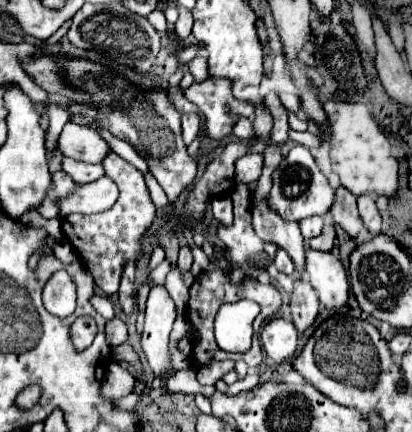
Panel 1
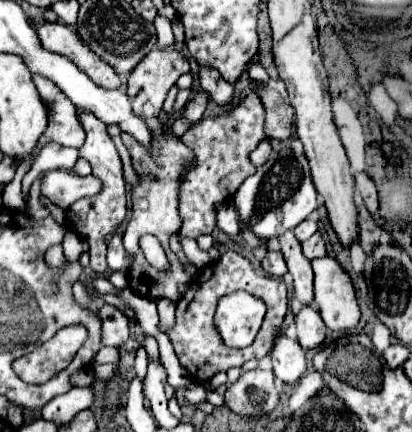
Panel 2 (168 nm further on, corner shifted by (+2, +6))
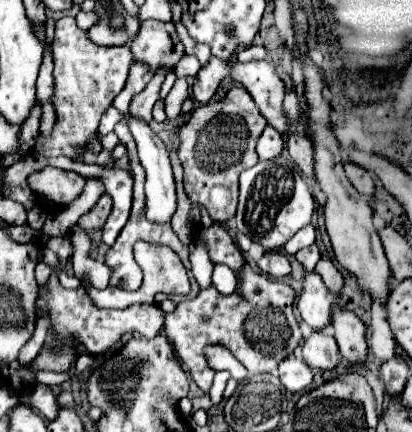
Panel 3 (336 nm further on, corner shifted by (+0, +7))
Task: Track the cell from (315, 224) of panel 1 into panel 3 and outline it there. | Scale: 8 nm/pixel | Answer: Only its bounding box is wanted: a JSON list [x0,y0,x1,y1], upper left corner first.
[285,224,315,254]

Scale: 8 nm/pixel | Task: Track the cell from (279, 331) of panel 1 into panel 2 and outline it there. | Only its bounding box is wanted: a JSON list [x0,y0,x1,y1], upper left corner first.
[271,335,307,385]

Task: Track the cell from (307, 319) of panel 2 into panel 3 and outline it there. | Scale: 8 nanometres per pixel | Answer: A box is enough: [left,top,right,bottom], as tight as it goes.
[303,332,341,370]

